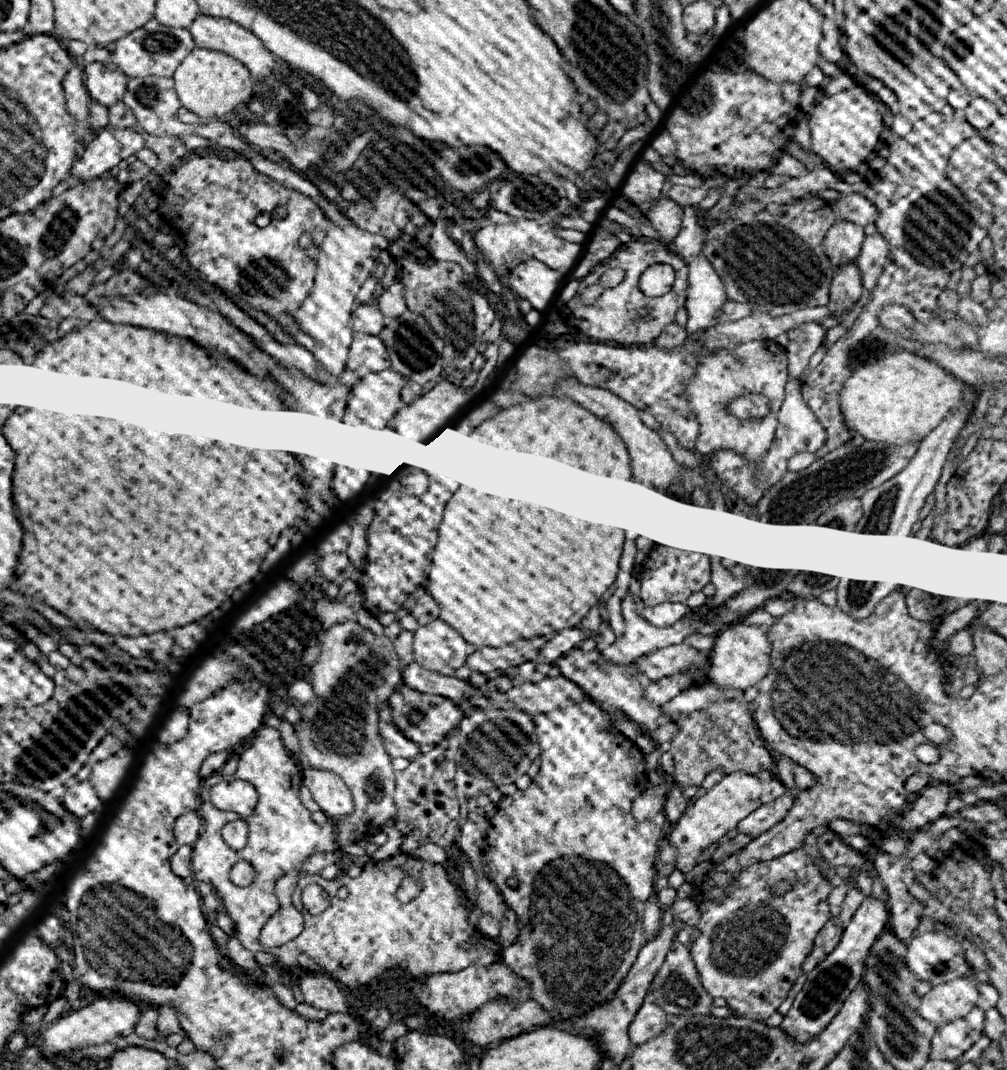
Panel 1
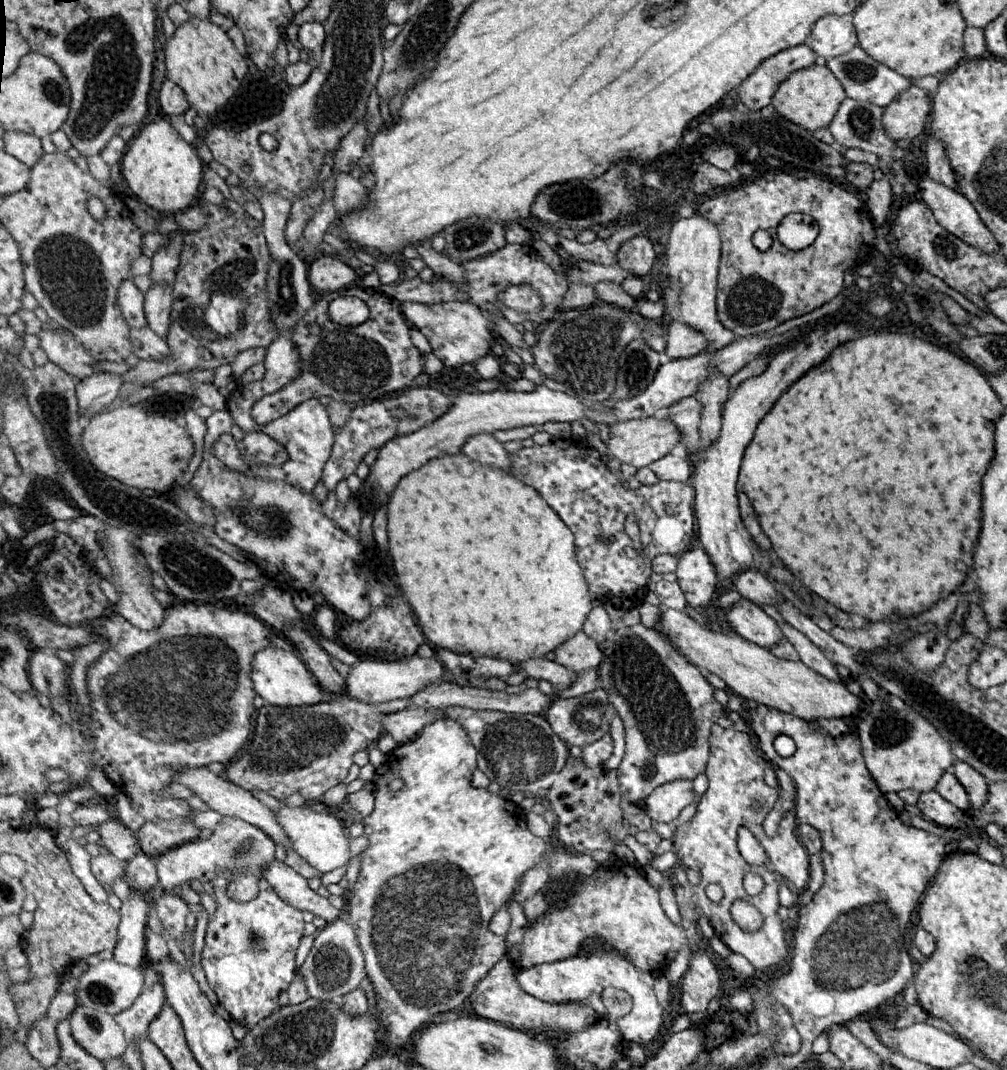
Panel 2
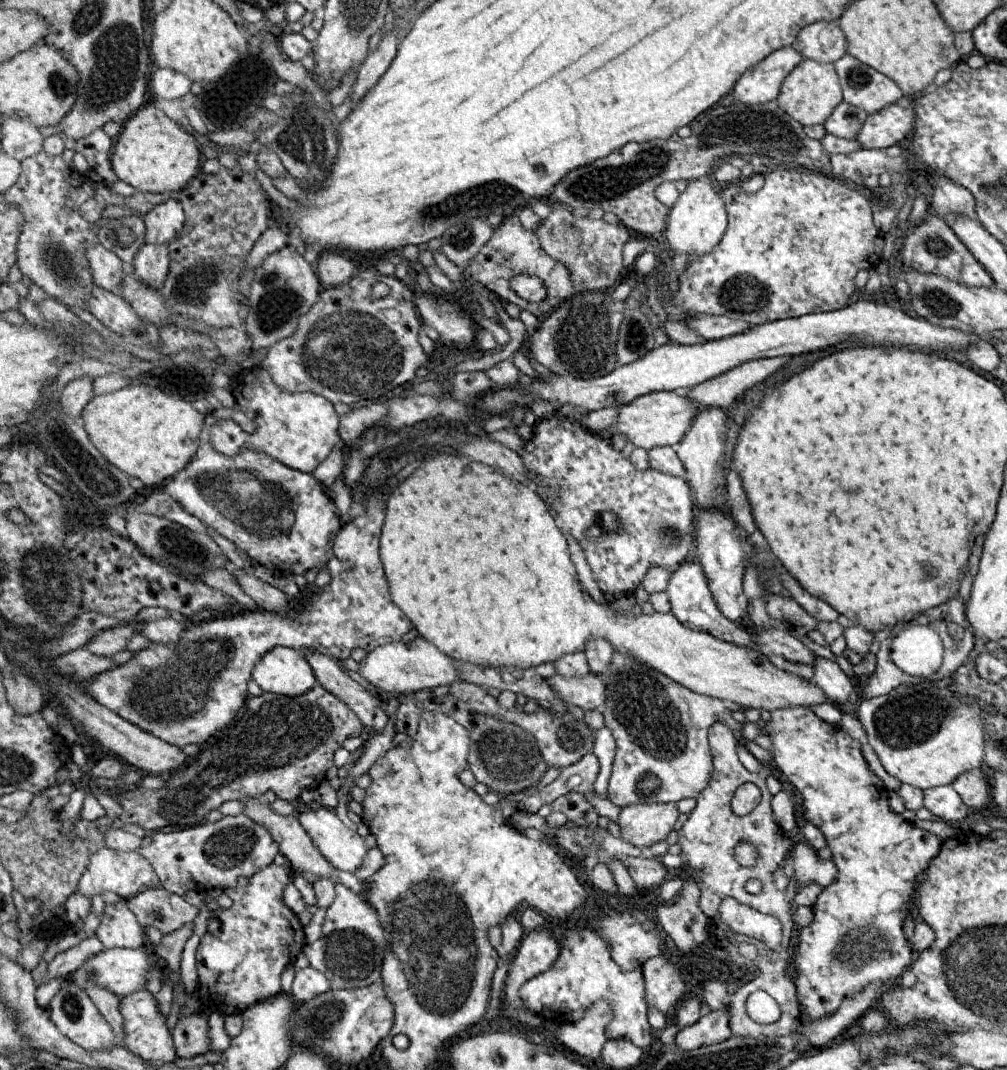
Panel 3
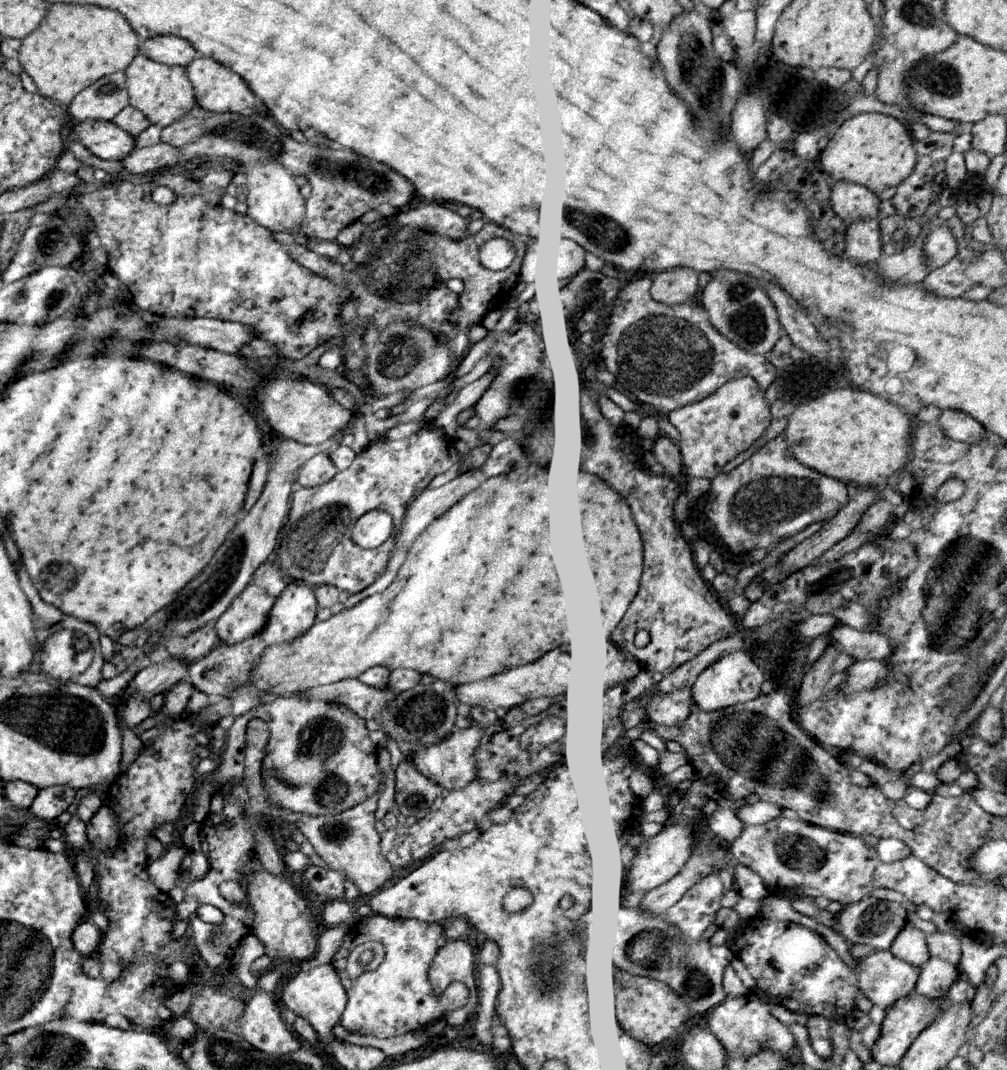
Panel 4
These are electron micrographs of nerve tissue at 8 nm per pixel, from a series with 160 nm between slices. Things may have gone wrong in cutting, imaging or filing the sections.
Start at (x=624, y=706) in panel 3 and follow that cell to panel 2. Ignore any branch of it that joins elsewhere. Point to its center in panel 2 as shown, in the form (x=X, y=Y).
(x=666, y=704)

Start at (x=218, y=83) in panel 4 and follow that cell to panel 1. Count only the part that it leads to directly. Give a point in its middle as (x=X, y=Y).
(x=210, y=33)

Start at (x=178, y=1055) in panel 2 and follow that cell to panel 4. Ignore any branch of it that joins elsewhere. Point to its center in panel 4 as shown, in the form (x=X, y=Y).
(x=903, y=1020)

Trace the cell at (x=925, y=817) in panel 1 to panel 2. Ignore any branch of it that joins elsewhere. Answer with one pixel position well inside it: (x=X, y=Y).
(x=122, y=844)

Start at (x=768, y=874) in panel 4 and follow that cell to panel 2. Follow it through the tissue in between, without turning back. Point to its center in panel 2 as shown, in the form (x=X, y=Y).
(x=240, y=851)

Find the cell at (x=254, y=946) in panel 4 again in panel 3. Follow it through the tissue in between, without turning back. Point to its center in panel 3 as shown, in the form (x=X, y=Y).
(x=710, y=1030)

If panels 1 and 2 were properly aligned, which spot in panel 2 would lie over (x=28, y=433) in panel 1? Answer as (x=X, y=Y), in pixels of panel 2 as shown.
(x=974, y=401)

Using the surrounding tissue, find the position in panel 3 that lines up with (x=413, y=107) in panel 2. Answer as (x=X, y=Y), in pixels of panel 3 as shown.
(x=420, y=77)

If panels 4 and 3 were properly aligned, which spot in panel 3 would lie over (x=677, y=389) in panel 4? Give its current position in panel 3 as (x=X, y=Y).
(x=334, y=389)

